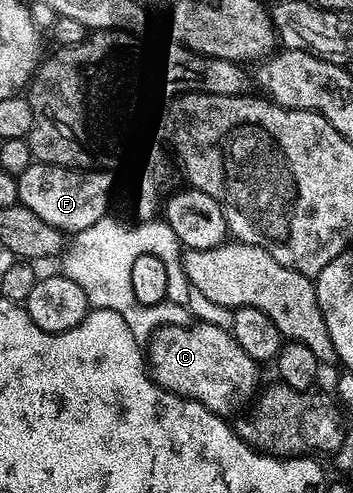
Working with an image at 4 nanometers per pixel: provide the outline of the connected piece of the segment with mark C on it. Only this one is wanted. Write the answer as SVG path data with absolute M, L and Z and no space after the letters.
M192 323L187 327L168 326L153 336L153 343L152 357L150 353L150 376L163 389L168 389L180 397L189 397L192 401L198 401L207 409L221 415L238 412L248 400L247 405L257 396L256 384L260 381L260 369L255 361L257 358L237 341L228 329L203 323Z

